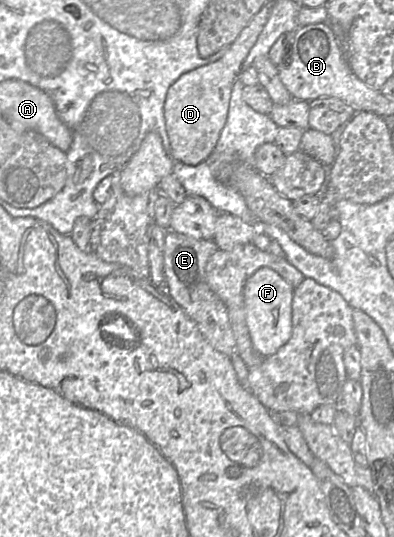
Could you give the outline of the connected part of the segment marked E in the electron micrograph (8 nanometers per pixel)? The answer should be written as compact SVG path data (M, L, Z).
M167 231L164 240L164 284L168 295L196 323L198 330L211 346L218 352L231 357L238 353L228 311L206 280L207 262L217 250L218 247L213 240L195 239Z

